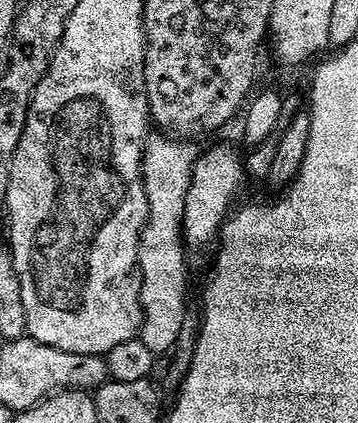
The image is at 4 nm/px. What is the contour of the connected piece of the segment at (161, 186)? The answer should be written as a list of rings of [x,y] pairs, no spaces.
[[[171,136],[150,137],[144,143],[141,155],[141,179],[149,201],[149,215],[145,227],[141,229],[141,239],[137,245],[137,272],[141,280],[141,328],[139,338],[155,356],[168,355],[179,336],[179,328],[187,316],[185,310],[185,250],[181,221],[185,211],[187,188],[191,184],[193,164],[197,161],[198,151],[192,150],[190,143],[176,140]]]

